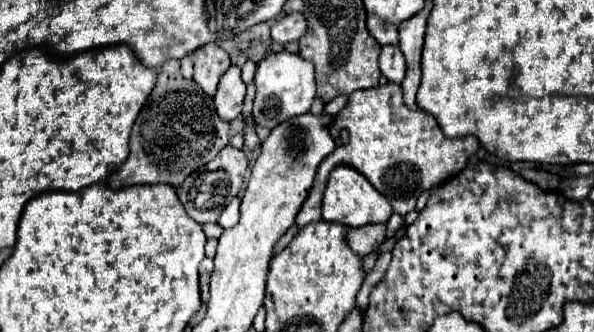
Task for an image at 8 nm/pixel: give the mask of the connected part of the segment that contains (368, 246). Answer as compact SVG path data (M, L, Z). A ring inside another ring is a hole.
M364 225L360 229L348 229L346 243L360 257L378 249L386 239L386 225Z

